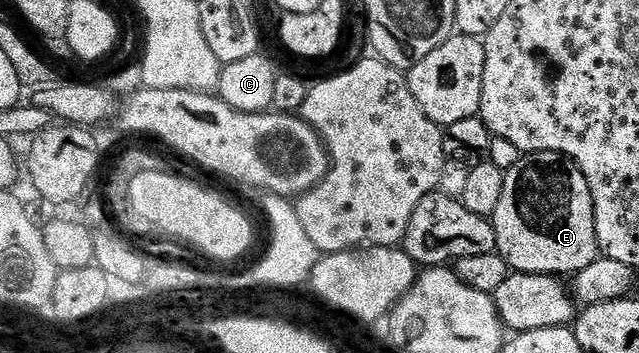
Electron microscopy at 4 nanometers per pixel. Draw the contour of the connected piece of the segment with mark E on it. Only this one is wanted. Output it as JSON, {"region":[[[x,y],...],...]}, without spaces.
{"region":[[[527,154],[507,170],[504,193],[500,195],[500,205],[496,208],[492,221],[496,228],[497,253],[510,265],[511,271],[520,274],[573,276],[588,268],[588,264],[592,264],[600,256],[588,180],[584,180],[584,172],[580,172],[577,164],[563,154]]]}

